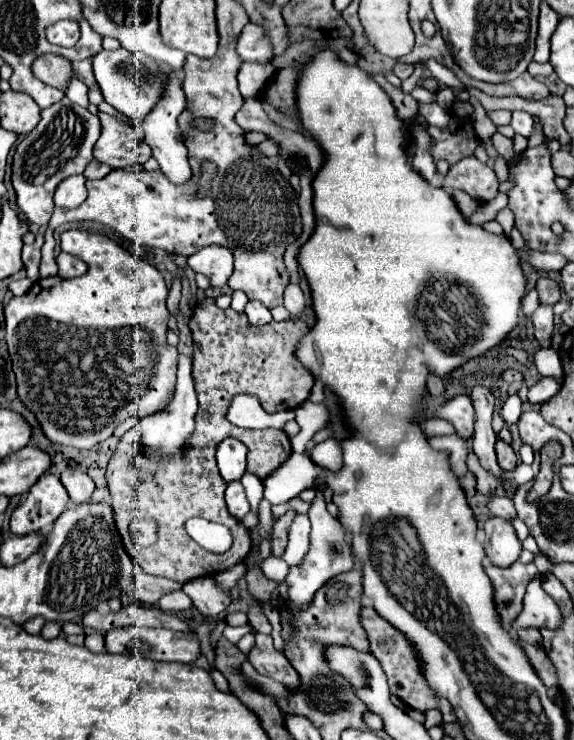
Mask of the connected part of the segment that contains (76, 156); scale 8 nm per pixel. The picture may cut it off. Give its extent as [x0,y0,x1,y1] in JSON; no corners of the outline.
[13,96,101,224]

